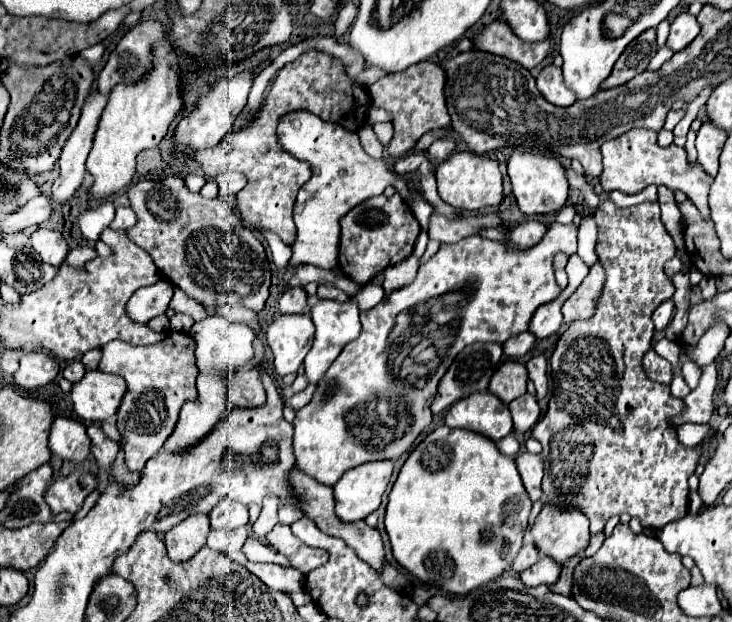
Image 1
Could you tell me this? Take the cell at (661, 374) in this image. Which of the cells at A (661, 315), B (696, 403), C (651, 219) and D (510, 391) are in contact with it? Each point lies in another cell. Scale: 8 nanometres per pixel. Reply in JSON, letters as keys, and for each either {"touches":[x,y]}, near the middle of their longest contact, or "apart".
{"A":"apart","B":"apart","C":{"touches":[646,372]},"D":"apart"}

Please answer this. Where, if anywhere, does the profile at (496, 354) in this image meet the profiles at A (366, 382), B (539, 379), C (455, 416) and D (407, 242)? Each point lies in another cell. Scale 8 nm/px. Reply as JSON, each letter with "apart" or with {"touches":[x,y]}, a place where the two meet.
{"A":{"touches":[450,365]},"B":"apart","C":{"touches":[463,397]},"D":"apart"}

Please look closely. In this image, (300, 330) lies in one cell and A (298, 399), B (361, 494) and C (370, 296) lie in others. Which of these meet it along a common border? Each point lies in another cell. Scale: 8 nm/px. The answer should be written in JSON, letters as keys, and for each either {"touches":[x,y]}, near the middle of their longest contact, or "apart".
{"A":"apart","B":"apart","C":"apart"}

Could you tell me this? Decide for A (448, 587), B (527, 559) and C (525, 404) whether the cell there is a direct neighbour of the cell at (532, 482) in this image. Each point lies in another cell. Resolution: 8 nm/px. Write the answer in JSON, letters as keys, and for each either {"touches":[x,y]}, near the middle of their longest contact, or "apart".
{"A":{"touches":[522,480]},"B":"apart","C":"apart"}

